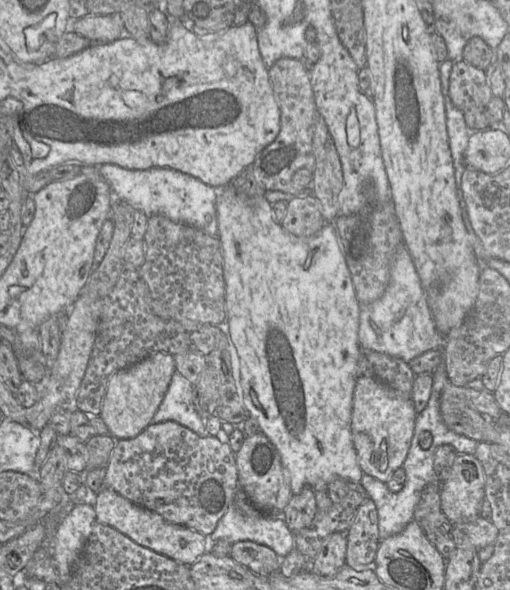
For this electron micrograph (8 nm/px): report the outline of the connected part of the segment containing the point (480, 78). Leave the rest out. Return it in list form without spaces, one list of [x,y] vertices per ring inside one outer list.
[[[463,59],[453,63],[448,94],[453,105],[462,112],[468,108],[486,108],[493,97],[485,71]]]

